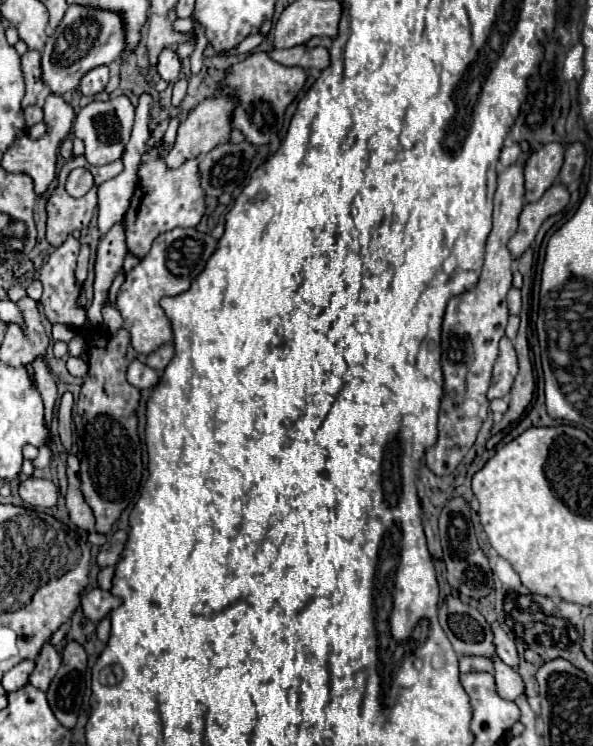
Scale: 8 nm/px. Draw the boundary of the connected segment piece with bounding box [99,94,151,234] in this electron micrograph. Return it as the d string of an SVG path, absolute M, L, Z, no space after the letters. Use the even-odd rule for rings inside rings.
M143 94L139 98L139 104L137 104L137 110L135 110L135 124L133 124L133 132L131 132L131 140L127 142L125 150L123 150L123 172L117 174L115 178L103 182L99 186L99 232L101 234L107 234L111 230L111 226L115 226L117 222L123 220L127 208L129 208L129 202L131 202L131 196L133 196L133 190L137 186L137 168L139 168L139 162L141 162L141 154L145 152L145 144L149 140L149 122L147 122L147 114L149 114L149 104L151 104L151 96L149 94Z

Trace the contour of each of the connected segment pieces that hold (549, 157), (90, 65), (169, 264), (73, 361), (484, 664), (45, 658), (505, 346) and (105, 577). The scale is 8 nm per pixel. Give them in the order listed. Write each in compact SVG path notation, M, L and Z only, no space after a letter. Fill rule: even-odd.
M557 142L545 144L525 162L525 200L537 202L557 180L565 160L565 148Z
M69 6L65 18L53 32L53 36L45 42L43 54L41 54L41 72L43 82L51 90L51 94L63 96L69 90L75 90L87 74L87 70L93 70L95 66L109 66L117 62L125 48L125 32L121 18L113 12L85 8L85 6Z
M175 228L157 236L149 254L127 274L117 296L117 310L123 316L123 326L129 330L131 346L137 354L151 354L159 346L173 340L171 322L159 306L159 300L187 292L215 250L217 240L213 236L203 234L195 228Z
M69 356L69 360L67 360L67 370L69 370L69 374L73 374L73 376L85 376L85 374L87 374L87 362Z
M459 656L461 672L493 672L493 664L483 656Z
M45 644L39 658L37 658L37 666L35 666L35 670L29 678L29 684L47 692L51 680L55 678L57 670L59 670L59 664L61 664L61 656L59 656L57 648L51 646L51 644Z
M503 338L499 344L499 356L497 362L493 366L493 378L491 378L491 386L487 392L489 400L495 398L505 398L513 386L513 378L517 374L517 356L515 356L515 348L511 344L509 338Z
M103 568L99 572L97 580L99 580L99 588L101 590L111 590L111 586L113 586L113 574L115 574L115 568Z

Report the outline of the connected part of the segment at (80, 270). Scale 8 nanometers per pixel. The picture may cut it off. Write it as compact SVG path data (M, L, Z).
M83 244L79 252L79 260L77 260L77 280L81 286L85 284L85 278L87 278L87 262L89 262L89 246Z

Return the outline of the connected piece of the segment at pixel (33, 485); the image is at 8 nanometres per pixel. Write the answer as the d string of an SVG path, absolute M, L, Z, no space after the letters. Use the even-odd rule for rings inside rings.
M39 478L23 480L19 484L19 494L25 504L41 508L53 508L59 500L59 488L51 480L39 480Z

